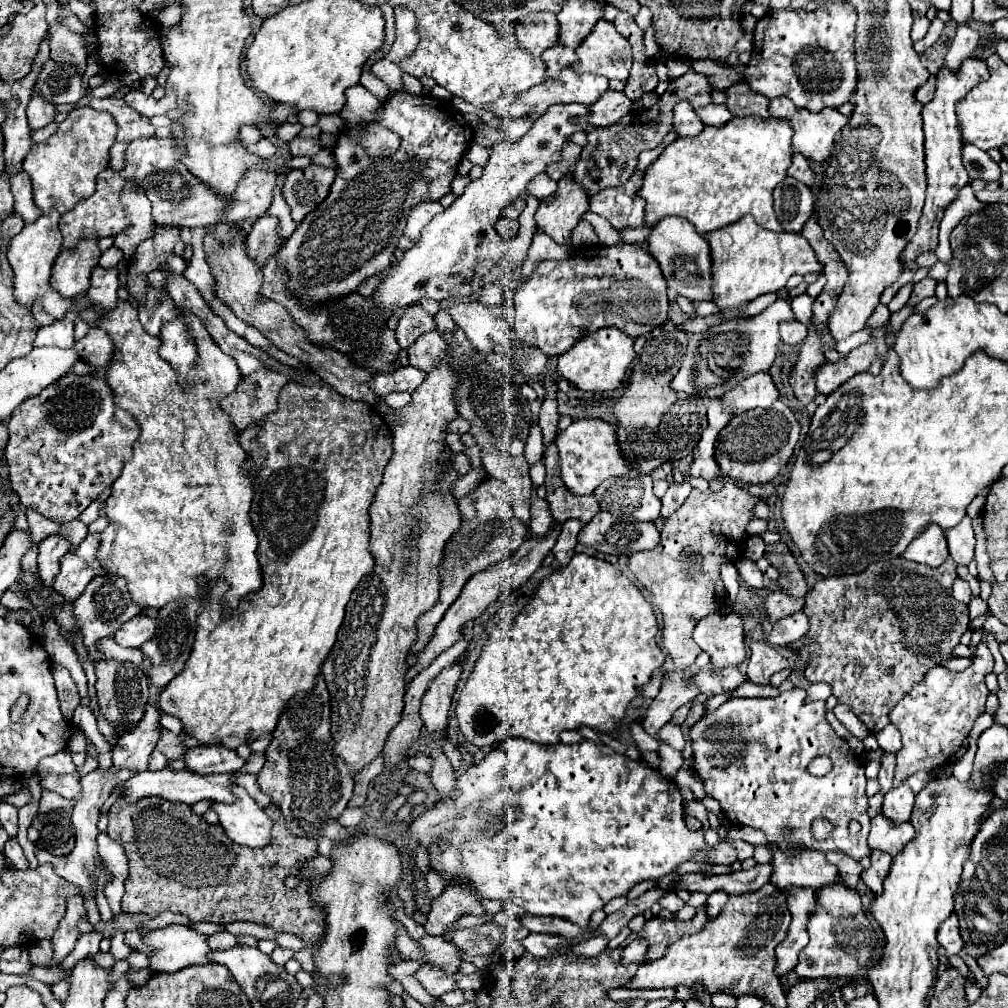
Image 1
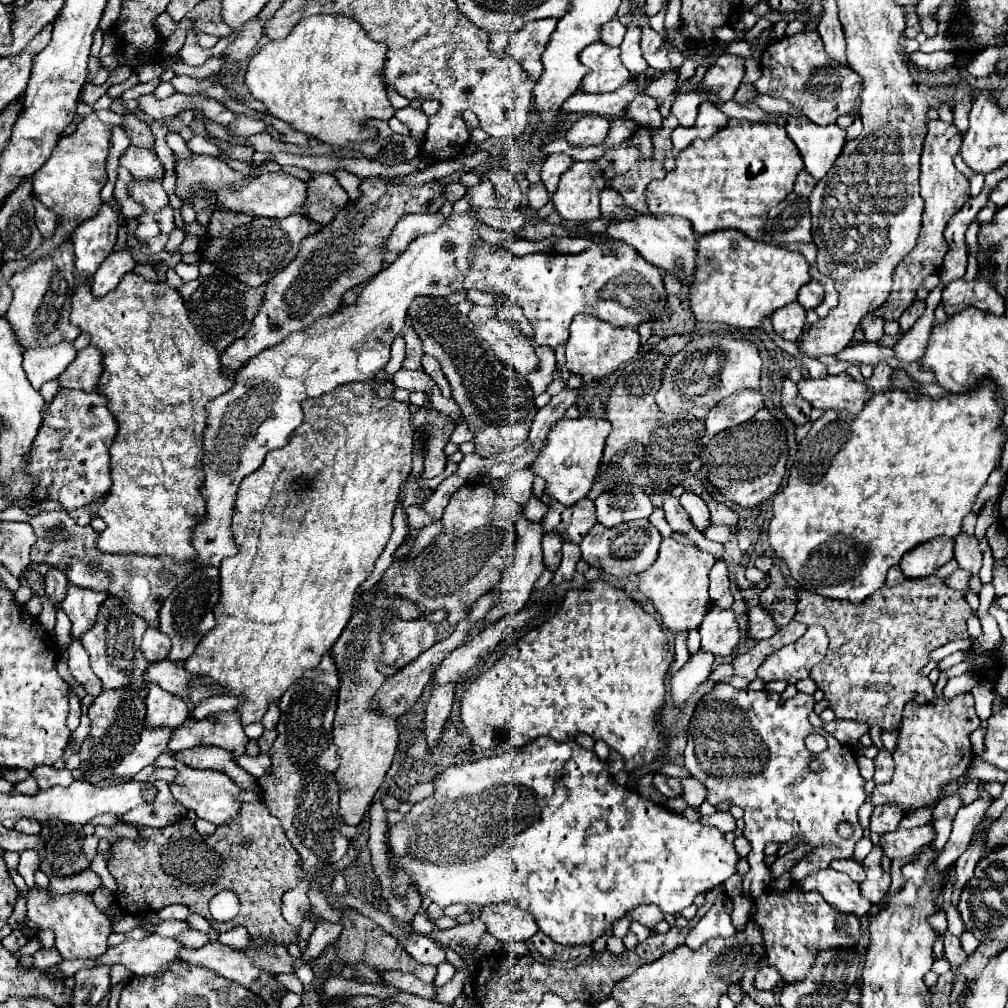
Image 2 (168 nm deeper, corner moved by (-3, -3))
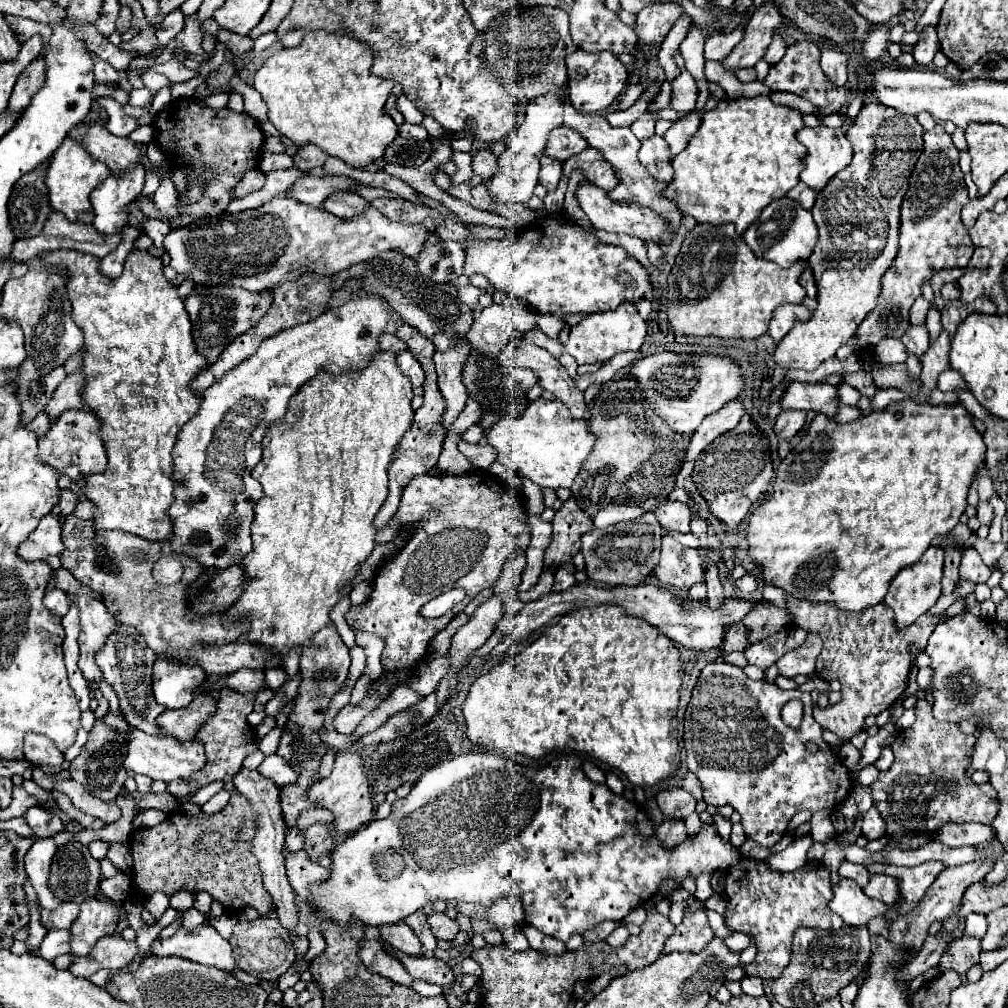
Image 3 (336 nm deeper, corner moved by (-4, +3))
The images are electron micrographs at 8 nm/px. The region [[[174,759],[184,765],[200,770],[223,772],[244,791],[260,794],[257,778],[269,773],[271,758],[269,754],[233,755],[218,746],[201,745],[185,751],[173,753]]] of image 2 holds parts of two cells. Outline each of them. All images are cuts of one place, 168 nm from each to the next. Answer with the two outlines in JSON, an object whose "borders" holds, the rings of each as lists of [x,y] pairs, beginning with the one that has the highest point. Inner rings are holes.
{"borders":[[[[210,745],[194,746],[185,751],[173,753],[173,757],[176,761],[183,762],[191,768],[223,772],[244,791],[251,790],[257,794],[261,793],[257,779],[249,776],[244,769],[240,769],[240,766],[233,761],[233,754],[224,748]]],[[[264,753],[233,755],[233,761],[237,766],[240,766],[240,769],[244,769],[249,776],[253,776],[255,779],[268,774],[269,767],[271,767],[271,758],[269,754]]]]}

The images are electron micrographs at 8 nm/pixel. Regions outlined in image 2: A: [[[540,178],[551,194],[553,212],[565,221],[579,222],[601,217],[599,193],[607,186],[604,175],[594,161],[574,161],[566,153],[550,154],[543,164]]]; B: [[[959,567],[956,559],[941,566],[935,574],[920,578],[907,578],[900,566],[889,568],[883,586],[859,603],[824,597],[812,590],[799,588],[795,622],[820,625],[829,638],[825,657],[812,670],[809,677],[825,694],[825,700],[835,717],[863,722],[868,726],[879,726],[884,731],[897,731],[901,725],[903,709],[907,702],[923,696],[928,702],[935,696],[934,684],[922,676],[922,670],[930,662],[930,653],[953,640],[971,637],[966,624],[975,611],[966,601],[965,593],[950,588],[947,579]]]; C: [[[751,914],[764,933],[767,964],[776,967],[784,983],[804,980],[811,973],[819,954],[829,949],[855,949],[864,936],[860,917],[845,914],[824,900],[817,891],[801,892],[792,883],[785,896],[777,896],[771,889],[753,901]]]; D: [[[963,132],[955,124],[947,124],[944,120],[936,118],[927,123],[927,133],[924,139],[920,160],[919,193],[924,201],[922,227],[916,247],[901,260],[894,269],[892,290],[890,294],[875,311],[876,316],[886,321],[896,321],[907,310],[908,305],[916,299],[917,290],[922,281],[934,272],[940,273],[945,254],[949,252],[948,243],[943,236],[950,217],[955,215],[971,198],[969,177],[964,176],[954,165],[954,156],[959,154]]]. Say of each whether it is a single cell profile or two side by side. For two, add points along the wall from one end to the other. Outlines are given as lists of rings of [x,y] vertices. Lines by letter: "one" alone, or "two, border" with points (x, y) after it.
A: two, border (575, 161), (559, 178), (556, 189), (551, 195)
B: one
C: one
D: one

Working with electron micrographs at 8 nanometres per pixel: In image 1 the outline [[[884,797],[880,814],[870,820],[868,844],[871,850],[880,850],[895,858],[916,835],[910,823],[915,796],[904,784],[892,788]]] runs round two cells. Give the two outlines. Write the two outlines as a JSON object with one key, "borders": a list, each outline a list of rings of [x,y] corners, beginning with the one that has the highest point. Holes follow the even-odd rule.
{"borders":[[[[907,784],[892,788],[884,797],[880,814],[893,823],[910,822],[915,796]]],[[[878,814],[870,820],[868,844],[871,850],[880,850],[895,858],[904,847],[908,846],[916,835],[910,822],[893,823],[883,814]]]]}

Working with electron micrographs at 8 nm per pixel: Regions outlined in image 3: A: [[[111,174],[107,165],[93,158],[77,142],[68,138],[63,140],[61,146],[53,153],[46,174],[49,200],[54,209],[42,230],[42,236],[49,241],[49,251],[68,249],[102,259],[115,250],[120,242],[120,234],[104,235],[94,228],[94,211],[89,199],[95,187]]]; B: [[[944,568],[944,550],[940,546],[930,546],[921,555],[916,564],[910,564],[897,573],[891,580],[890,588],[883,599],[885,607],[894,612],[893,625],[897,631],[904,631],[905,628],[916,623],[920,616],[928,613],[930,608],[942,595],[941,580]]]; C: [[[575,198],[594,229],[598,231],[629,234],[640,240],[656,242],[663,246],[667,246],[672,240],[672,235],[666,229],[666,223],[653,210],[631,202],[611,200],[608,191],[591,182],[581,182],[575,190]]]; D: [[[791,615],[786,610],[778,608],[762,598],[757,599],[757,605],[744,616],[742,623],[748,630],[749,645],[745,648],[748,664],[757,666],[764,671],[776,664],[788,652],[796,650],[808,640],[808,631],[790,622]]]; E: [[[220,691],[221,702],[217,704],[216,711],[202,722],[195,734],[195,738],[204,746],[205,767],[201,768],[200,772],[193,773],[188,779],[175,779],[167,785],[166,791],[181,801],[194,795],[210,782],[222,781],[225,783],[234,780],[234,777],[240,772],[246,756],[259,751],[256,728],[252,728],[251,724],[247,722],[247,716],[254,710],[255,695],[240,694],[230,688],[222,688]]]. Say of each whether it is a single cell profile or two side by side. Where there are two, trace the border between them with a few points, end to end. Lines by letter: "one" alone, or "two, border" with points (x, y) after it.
A: two, border (54, 211), (61, 212), (71, 221), (92, 223)
B: one
C: one
D: two, border (789, 622), (775, 634), (749, 645)
E: one

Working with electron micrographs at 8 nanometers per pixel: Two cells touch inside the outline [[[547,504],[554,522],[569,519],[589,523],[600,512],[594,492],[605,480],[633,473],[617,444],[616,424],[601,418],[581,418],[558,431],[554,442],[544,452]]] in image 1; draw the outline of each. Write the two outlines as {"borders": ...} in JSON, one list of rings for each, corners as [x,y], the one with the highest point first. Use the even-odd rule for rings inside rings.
{"borders":[[[[581,418],[558,431],[554,440],[558,449],[558,464],[564,487],[573,495],[594,494],[605,480],[633,473],[617,444],[616,424],[601,418]]],[[[555,443],[544,452],[546,472],[545,489],[547,504],[554,522],[563,524],[569,519],[577,519],[581,523],[589,523],[600,512],[595,494],[578,496],[567,490],[560,476],[558,449]]]]}

